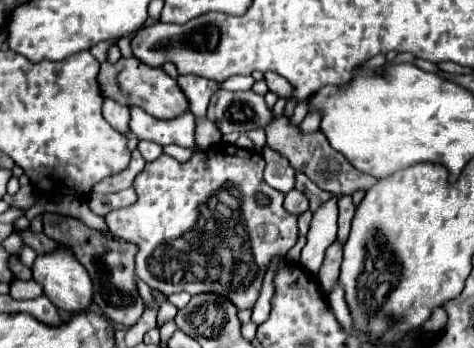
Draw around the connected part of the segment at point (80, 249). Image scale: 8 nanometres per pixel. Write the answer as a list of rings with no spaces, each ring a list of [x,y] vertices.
[[[44,214],[44,234],[50,236],[56,242],[66,244],[78,262],[88,270],[92,284],[94,284],[94,304],[102,310],[104,316],[108,316],[116,324],[132,326],[142,316],[146,304],[138,294],[138,276],[136,276],[136,252],[138,246],[132,242],[126,242],[122,238],[104,238],[100,230],[88,228],[82,220],[76,220],[72,216],[60,216],[60,214]]]

